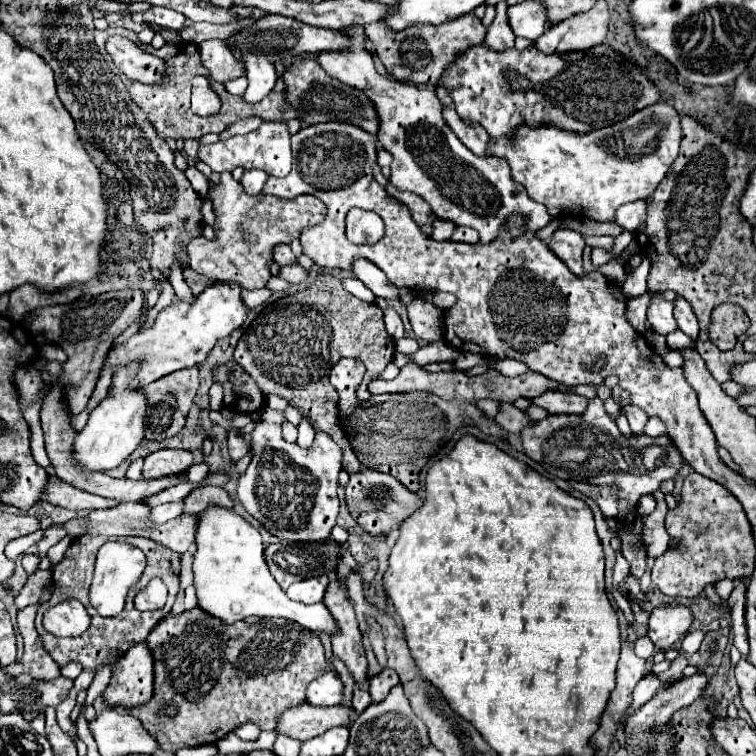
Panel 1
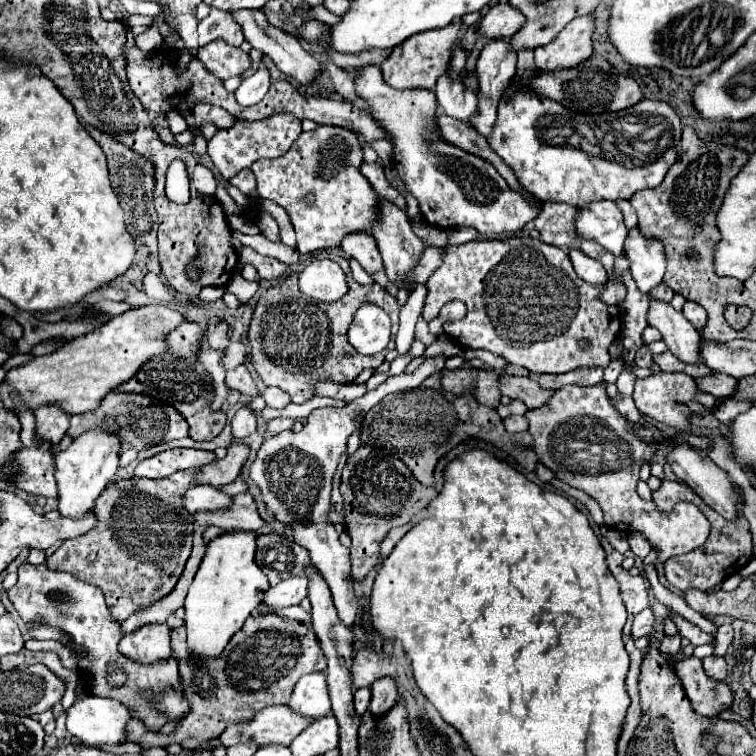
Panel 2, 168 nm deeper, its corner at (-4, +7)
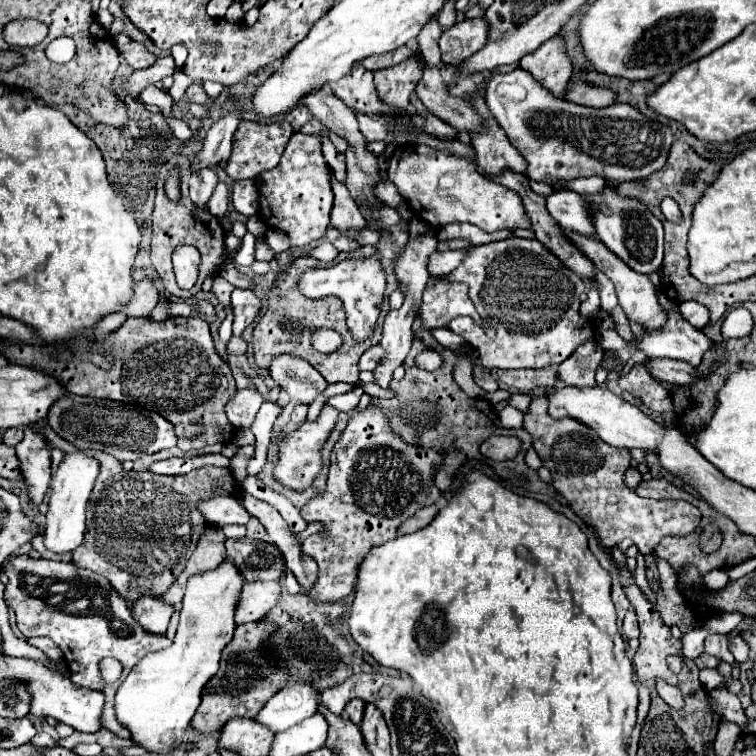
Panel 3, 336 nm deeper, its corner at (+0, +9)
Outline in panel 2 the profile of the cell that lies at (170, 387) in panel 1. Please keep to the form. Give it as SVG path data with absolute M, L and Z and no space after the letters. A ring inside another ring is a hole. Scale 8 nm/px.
M110 392L106 394L106 398L102 398L102 404L98 406L98 410L70 416L70 428L66 430L66 434L74 440L94 426L106 426L106 430L110 430L120 440L120 454L128 448L134 448L140 452L162 442L184 438L188 434L186 420L174 408L170 406L158 406L158 410L152 410L152 408L154 406L150 406L150 396Z

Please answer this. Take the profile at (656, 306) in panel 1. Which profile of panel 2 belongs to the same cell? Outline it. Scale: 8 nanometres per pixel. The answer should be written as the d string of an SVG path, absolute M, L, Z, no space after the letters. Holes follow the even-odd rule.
M632 228L624 242L624 256L630 260L630 270L640 292L648 294L662 282L666 270L666 252L662 242L646 238L638 228Z

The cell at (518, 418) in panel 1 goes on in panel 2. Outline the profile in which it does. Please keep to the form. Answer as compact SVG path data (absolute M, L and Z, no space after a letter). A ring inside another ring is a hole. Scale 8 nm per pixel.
M508 416L504 420L504 426L510 434L514 434L514 432L524 432L528 428L528 422L526 422L524 416Z

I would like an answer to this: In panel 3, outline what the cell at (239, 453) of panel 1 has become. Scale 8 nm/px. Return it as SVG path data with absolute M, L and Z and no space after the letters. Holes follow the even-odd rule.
M238 390L236 396L230 400L230 404L226 406L230 424L236 430L248 430L258 414L258 408L262 402L264 402L264 398L256 390Z

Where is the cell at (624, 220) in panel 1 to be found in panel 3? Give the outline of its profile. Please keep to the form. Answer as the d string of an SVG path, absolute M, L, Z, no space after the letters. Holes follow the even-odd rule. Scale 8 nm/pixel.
M560 190L552 192L546 198L546 208L550 216L570 232L580 232L584 236L594 234L594 222L592 222L592 204L586 202L586 198L572 190Z

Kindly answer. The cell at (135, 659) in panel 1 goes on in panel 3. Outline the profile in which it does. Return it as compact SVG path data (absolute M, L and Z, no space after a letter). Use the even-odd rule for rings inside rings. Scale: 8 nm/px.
M144 596L132 606L132 616L134 620L150 634L154 636L164 636L168 630L168 622L172 616L174 608L160 602L154 596Z

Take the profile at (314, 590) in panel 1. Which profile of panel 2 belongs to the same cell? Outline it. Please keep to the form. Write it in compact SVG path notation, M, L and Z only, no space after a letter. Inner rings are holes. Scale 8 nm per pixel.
M294 576L294 578L282 580L280 584L270 586L270 590L266 590L266 598L262 598L262 602L254 610L254 614L264 614L264 604L272 612L288 608L292 604L300 604L300 600L308 596L306 588L308 588L308 578L304 578L304 576Z

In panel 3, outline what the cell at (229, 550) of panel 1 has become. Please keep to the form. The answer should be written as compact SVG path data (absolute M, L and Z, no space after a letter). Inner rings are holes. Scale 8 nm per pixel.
M224 560L218 568L206 570L206 572L200 572L200 574L194 574L192 578L188 578L174 644L166 650L160 650L160 652L154 652L154 654L148 654L146 658L142 658L132 668L132 672L126 676L126 680L122 682L122 686L116 692L116 716L132 732L134 742L148 748L150 752L164 754L164 752L170 752L172 748L176 748L184 740L184 732L190 726L190 720L192 720L196 708L200 706L200 692L202 692L206 680L210 680L210 676L214 676L218 672L220 652L232 640L234 626L236 626L234 614L236 614L236 606L238 606L244 584L246 584L246 580L244 580L242 572L238 570L238 566L234 564L234 560Z

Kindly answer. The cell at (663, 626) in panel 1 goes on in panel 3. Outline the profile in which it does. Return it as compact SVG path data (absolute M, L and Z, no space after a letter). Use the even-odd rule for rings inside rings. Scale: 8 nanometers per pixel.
M628 610L622 628L624 628L626 638L638 638L638 620L636 620L636 612L634 610Z

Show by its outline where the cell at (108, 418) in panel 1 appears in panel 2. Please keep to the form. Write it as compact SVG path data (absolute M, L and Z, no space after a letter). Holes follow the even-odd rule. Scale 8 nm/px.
M100 426L84 432L76 438L64 452L54 456L56 470L54 478L58 484L58 512L66 518L82 518L94 508L96 498L106 488L106 484L114 478L118 470L118 438L110 432L104 432Z

